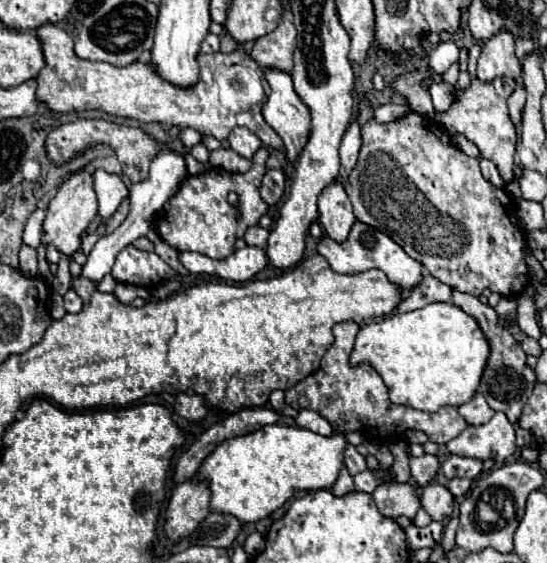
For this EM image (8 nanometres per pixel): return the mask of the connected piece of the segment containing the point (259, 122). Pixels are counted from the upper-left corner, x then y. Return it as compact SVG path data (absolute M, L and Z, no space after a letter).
M47 22L39 26L35 32L45 56L45 68L37 76L39 82L37 100L43 102L53 112L69 114L71 110L81 112L81 110L99 108L109 114L127 116L141 122L163 122L169 126L193 128L203 136L215 136L217 140L227 138L235 126L247 126L263 140L265 146L283 148L283 142L277 136L277 132L263 120L259 106L251 108L249 112L231 112L221 106L221 100L217 100L217 88L213 88L213 70L217 68L217 64L245 62L245 66L259 66L239 48L231 54L223 54L223 52L199 54L199 66L201 66L199 82L191 88L179 88L159 78L151 64L133 62L129 66L117 68L105 62L87 62L77 58L73 52L71 36L65 30L57 28L55 24Z

